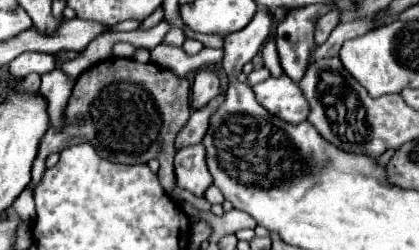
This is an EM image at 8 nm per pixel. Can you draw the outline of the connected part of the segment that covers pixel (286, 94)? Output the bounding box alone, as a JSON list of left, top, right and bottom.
[252,74,310,124]

